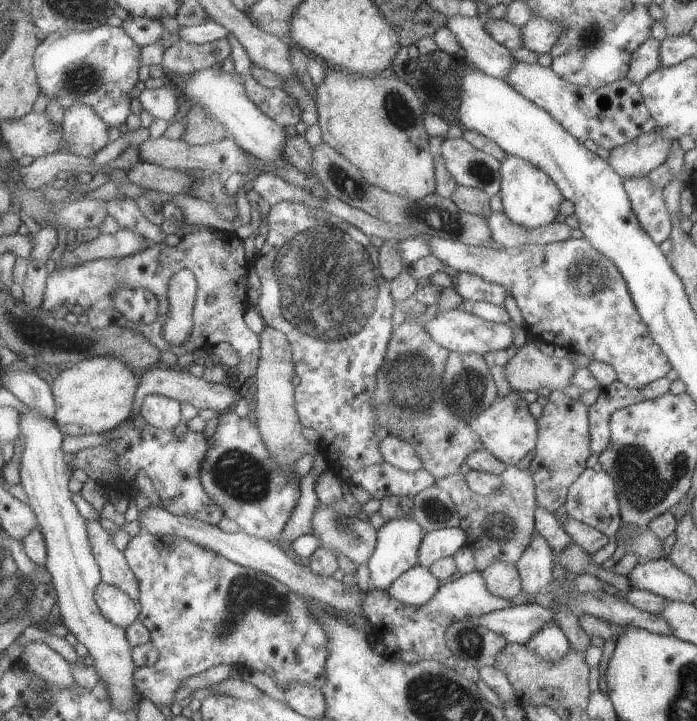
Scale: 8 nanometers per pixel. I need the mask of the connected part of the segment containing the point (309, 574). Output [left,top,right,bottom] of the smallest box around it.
[138,506,367,617]

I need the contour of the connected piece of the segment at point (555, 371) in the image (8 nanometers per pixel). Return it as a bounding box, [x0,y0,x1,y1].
[503,342,573,393]

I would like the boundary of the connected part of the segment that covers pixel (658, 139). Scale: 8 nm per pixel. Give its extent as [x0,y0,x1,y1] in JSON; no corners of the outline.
[607,132,671,178]

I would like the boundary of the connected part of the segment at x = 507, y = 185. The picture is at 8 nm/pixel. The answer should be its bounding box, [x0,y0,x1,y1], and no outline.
[498,154,564,228]

